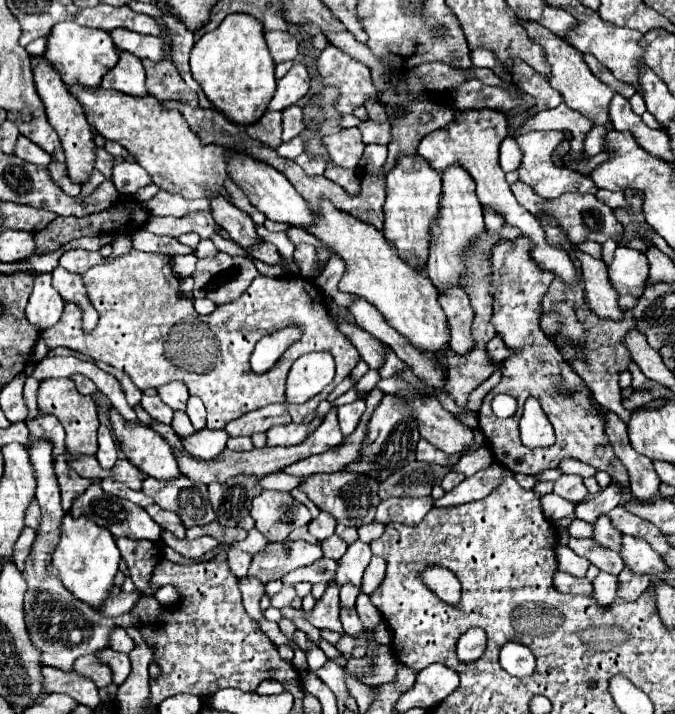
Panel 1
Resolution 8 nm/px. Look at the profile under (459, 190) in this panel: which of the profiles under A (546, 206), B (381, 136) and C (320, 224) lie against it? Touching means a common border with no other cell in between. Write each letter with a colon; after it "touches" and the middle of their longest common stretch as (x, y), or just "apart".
A: apart
B: apart
C: touches (430, 280)

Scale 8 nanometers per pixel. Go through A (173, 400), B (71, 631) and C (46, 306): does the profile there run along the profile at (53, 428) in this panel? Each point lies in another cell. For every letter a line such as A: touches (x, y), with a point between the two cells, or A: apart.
A: apart
B: touches (47, 441)
C: apart

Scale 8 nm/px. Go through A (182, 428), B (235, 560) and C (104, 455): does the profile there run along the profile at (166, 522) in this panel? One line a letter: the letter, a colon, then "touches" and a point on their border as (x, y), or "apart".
A: apart
B: apart
C: apart

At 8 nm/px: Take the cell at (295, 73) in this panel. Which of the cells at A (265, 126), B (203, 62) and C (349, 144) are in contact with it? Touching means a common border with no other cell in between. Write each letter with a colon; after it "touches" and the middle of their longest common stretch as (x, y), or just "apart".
A: touches (274, 111)
B: touches (272, 95)
C: apart

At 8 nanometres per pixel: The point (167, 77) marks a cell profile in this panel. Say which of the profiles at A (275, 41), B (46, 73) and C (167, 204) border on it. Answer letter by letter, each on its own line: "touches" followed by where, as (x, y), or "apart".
A: apart
B: apart
C: apart

